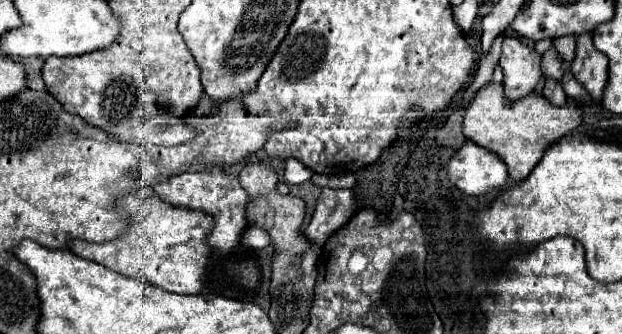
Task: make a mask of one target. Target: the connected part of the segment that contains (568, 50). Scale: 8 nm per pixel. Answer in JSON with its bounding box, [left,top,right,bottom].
[553,35,575,67]

